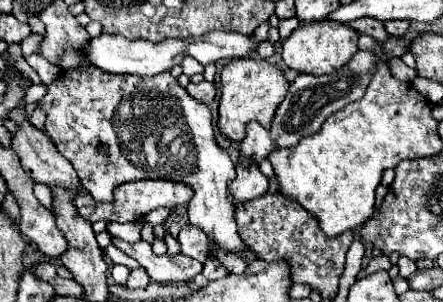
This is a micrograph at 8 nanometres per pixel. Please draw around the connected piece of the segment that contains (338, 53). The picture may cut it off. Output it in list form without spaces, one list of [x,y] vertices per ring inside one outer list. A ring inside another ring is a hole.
[[[308,22],[304,26],[298,26],[290,38],[282,42],[282,60],[288,68],[300,72],[300,74],[312,74],[312,76],[324,76],[332,74],[358,52],[358,32],[354,32],[350,26],[336,24],[336,22]]]

